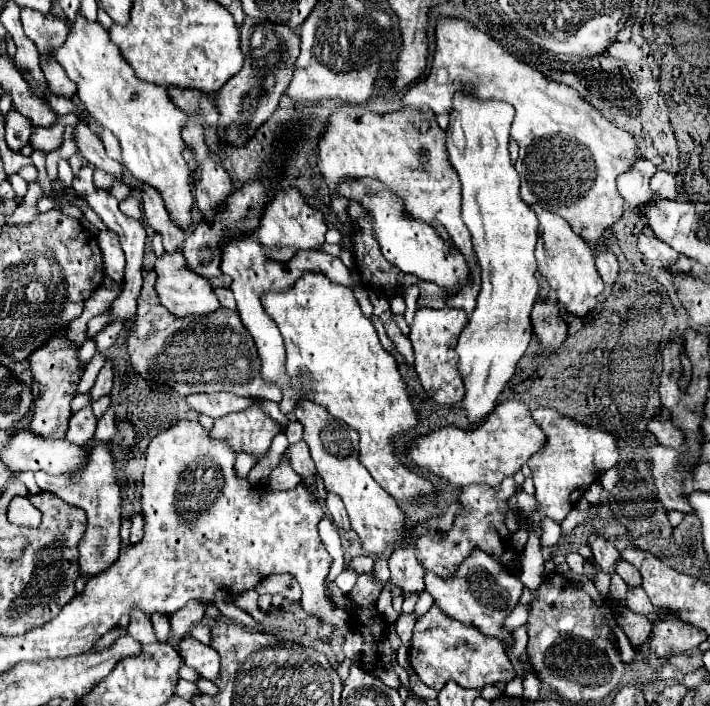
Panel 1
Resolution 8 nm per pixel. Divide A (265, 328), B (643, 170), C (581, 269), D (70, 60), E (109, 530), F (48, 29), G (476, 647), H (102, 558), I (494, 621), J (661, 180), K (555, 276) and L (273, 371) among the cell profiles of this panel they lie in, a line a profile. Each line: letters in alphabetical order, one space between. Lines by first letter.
A L
B
C K
D
E H
F
G
I
J

